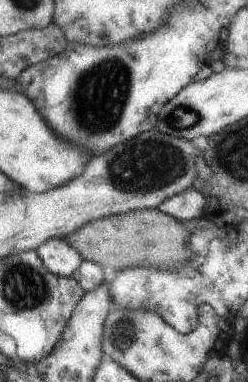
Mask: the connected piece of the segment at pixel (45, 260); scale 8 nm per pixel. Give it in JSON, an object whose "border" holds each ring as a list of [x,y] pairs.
{"border":[[[64,238],[47,239],[35,252],[44,267],[57,276],[70,277],[85,260]]]}

